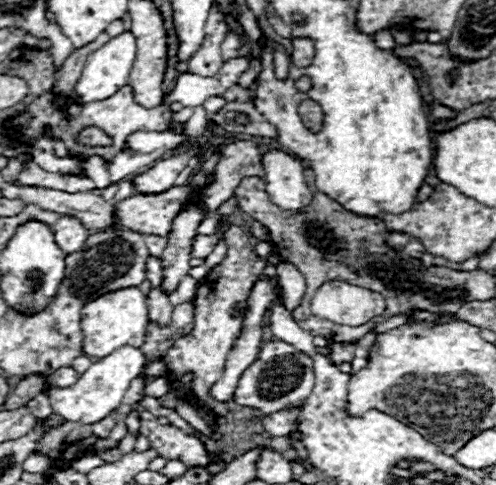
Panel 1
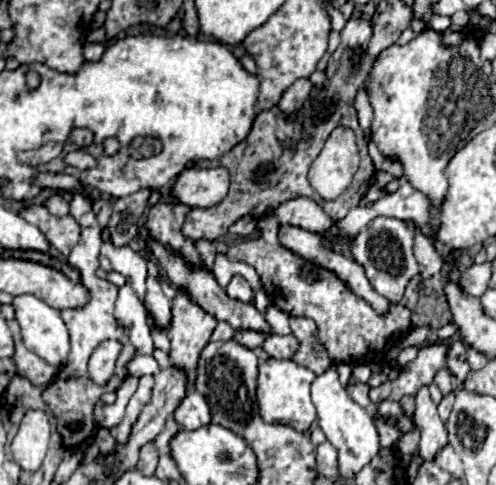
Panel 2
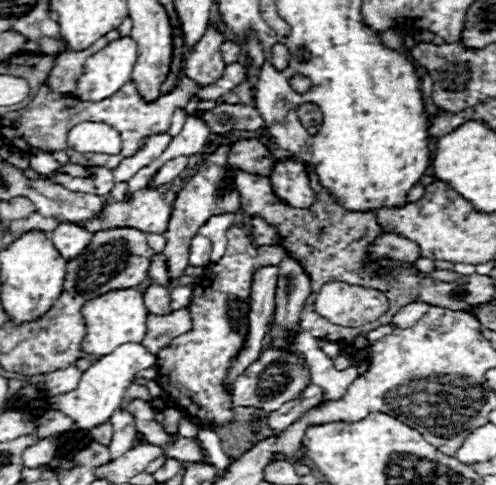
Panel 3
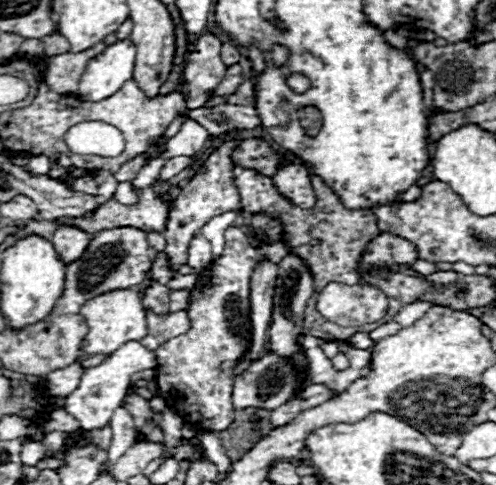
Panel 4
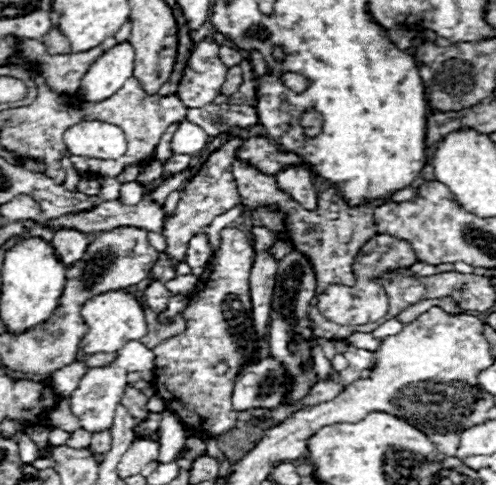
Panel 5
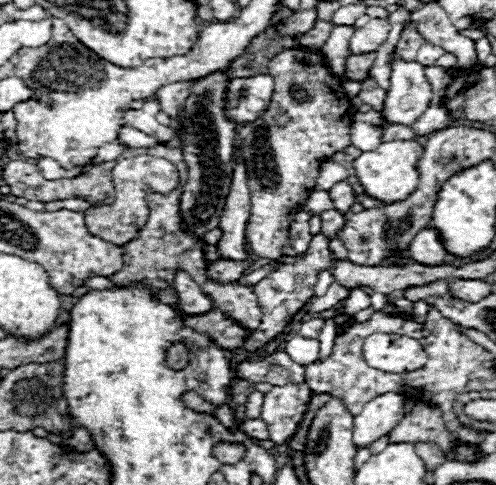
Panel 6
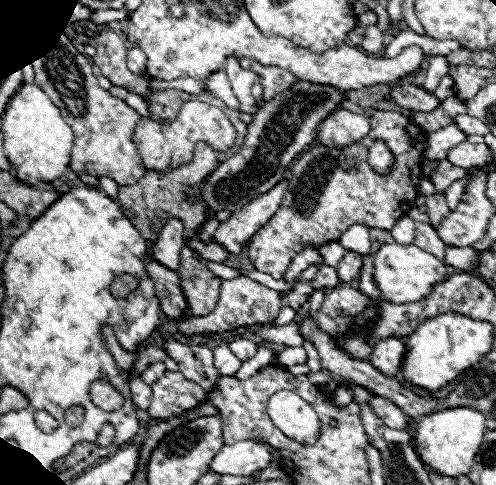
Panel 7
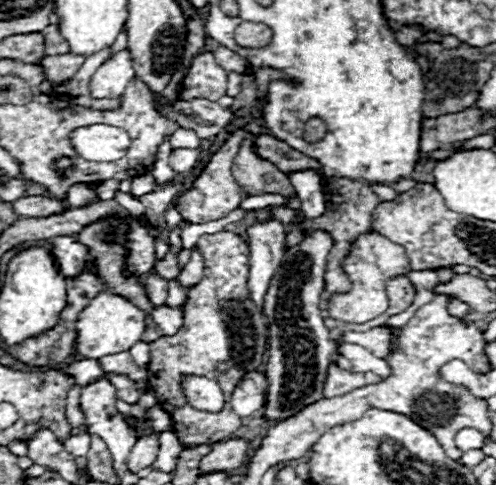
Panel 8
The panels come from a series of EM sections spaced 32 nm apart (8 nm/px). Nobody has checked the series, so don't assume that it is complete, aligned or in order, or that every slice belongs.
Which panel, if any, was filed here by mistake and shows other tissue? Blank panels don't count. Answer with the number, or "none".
none

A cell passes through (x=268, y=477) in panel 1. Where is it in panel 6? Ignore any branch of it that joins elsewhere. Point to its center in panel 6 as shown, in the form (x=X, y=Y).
(x=224, y=8)

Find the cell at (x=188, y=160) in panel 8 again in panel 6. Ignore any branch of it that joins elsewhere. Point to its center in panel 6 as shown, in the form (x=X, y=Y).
(x=309, y=328)

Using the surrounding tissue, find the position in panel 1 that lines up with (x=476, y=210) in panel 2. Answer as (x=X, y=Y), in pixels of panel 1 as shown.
(x=344, y=452)

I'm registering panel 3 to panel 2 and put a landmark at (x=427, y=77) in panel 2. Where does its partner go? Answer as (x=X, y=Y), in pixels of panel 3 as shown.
(x=457, y=368)

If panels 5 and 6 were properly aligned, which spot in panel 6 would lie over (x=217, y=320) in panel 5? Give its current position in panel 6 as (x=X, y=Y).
(x=283, y=167)

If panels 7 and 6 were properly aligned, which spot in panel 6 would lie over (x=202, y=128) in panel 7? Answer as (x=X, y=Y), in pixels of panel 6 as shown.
(x=141, y=181)

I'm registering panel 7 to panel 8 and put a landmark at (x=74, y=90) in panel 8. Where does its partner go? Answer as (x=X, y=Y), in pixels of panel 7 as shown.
(x=278, y=472)

